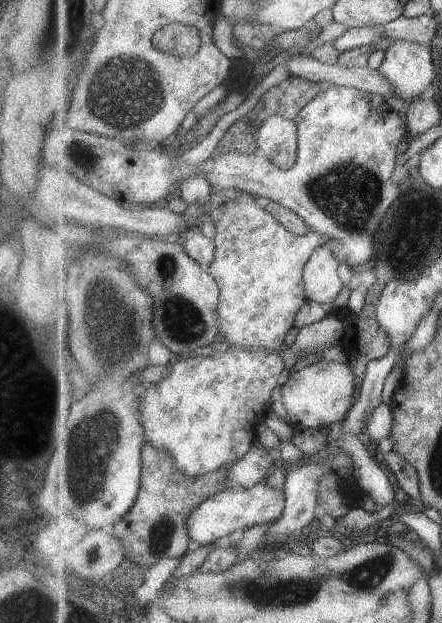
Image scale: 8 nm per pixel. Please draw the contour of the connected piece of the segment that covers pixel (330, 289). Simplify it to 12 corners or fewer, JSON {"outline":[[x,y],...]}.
{"outline":[[329,248],[315,251],[305,267],[311,301],[328,307],[346,287]]}

